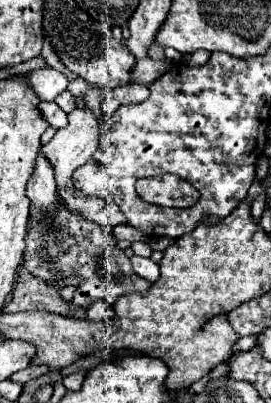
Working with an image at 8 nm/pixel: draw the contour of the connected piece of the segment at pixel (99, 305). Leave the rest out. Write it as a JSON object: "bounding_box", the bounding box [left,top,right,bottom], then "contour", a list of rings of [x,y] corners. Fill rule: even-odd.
{"bounding_box":[86,300,114,321],"contour":[[[97,300],[86,310],[86,318],[91,321],[106,321],[113,316],[114,309],[105,300]]]}

